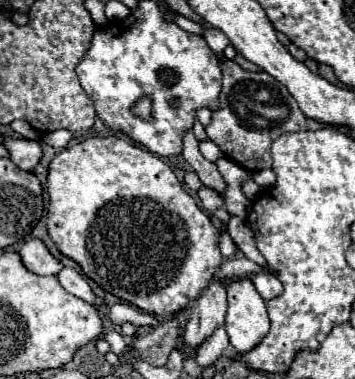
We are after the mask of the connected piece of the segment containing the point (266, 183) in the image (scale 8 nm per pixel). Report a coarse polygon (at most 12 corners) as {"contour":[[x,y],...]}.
{"contour":[[270,168],[254,172],[258,186],[270,188],[276,176]]}

